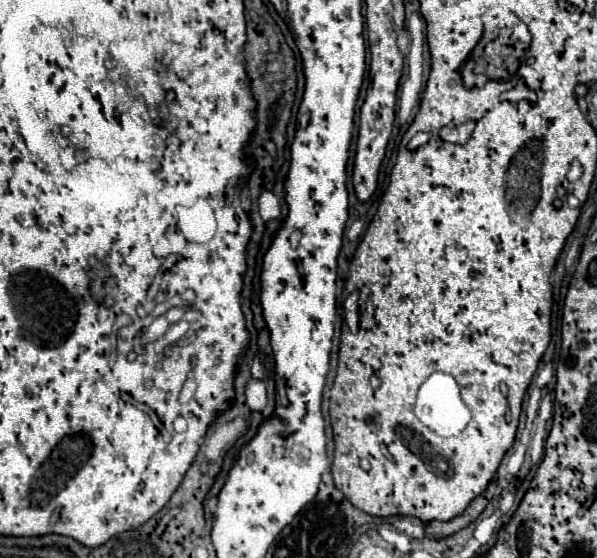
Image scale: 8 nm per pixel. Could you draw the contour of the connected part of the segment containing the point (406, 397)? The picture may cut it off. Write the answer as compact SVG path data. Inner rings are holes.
M431 138L425 146L417 150L401 148L395 168L391 172L391 182L387 192L381 198L379 210L375 218L371 220L361 246L357 246L355 256L351 260L351 268L347 274L345 290L353 292L359 290L359 332L343 332L341 334L341 348L339 348L339 364L337 364L337 376L335 384L331 388L331 426L333 426L333 438L335 438L335 456L333 456L333 480L335 486L345 494L345 498L359 510L389 518L389 516L415 516L423 522L431 520L451 520L469 506L471 500L481 496L491 478L495 476L505 452L511 448L515 440L515 432L519 426L521 416L521 404L523 396L531 384L531 378L539 366L541 356L545 354L549 340L551 340L551 272L557 262L559 252L565 246L567 236L573 232L579 218L579 210L569 208L563 204L561 210L549 210L549 202L541 202L533 214L525 214L525 218L509 218L509 196L505 196L505 166L493 166L489 162L489 146L481 146L477 138L469 138L467 144L451 144L443 142L441 138ZM433 372L447 372L457 378L461 390L461 398L467 404L467 408L473 412L471 422L465 426L465 430L459 436L453 436L449 440L437 436L433 430L421 424L421 420L413 414L417 390L423 384L423 380ZM371 376L377 376L381 380L379 388L371 386Z

